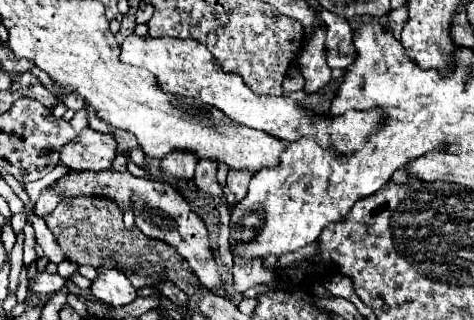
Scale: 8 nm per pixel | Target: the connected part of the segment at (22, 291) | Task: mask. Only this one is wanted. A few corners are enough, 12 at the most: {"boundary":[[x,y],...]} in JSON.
{"boundary":[[23,265],[16,296],[22,303],[28,295],[28,265]]}

